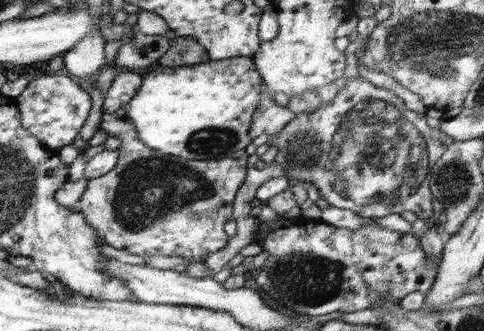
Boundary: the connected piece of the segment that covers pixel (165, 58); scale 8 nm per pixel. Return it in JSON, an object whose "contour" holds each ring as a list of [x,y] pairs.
{"contour":[[[177,37],[171,40],[169,50],[158,58],[156,65],[181,67],[203,64],[209,61],[208,52],[193,37]]]}

